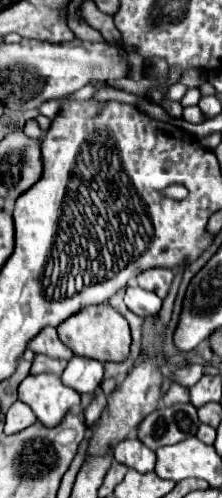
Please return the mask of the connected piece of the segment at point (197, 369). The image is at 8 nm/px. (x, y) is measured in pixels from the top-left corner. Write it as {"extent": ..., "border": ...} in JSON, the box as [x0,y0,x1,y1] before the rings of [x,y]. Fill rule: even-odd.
{"extent":[173,364,203,388],"border":[[[187,364],[187,366],[177,368],[173,372],[173,382],[191,388],[201,378],[201,374],[203,374],[203,366],[201,364]]]}

